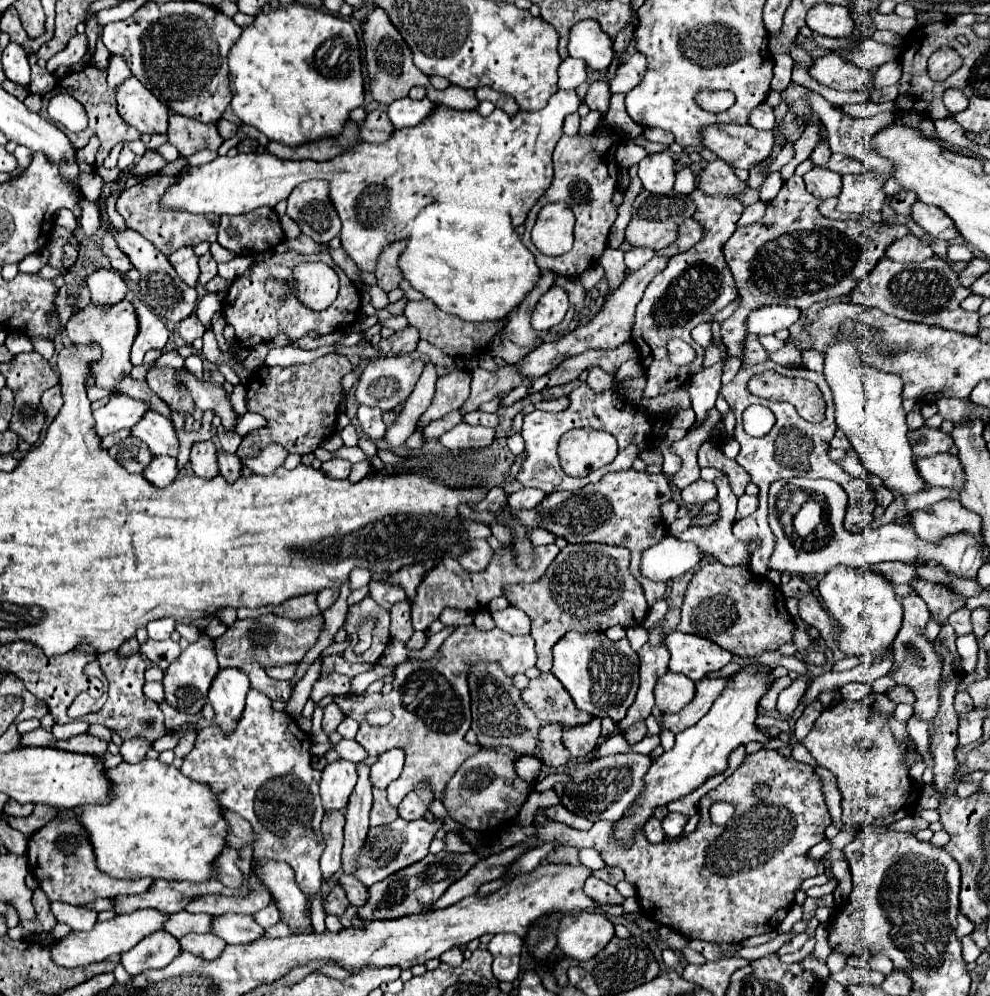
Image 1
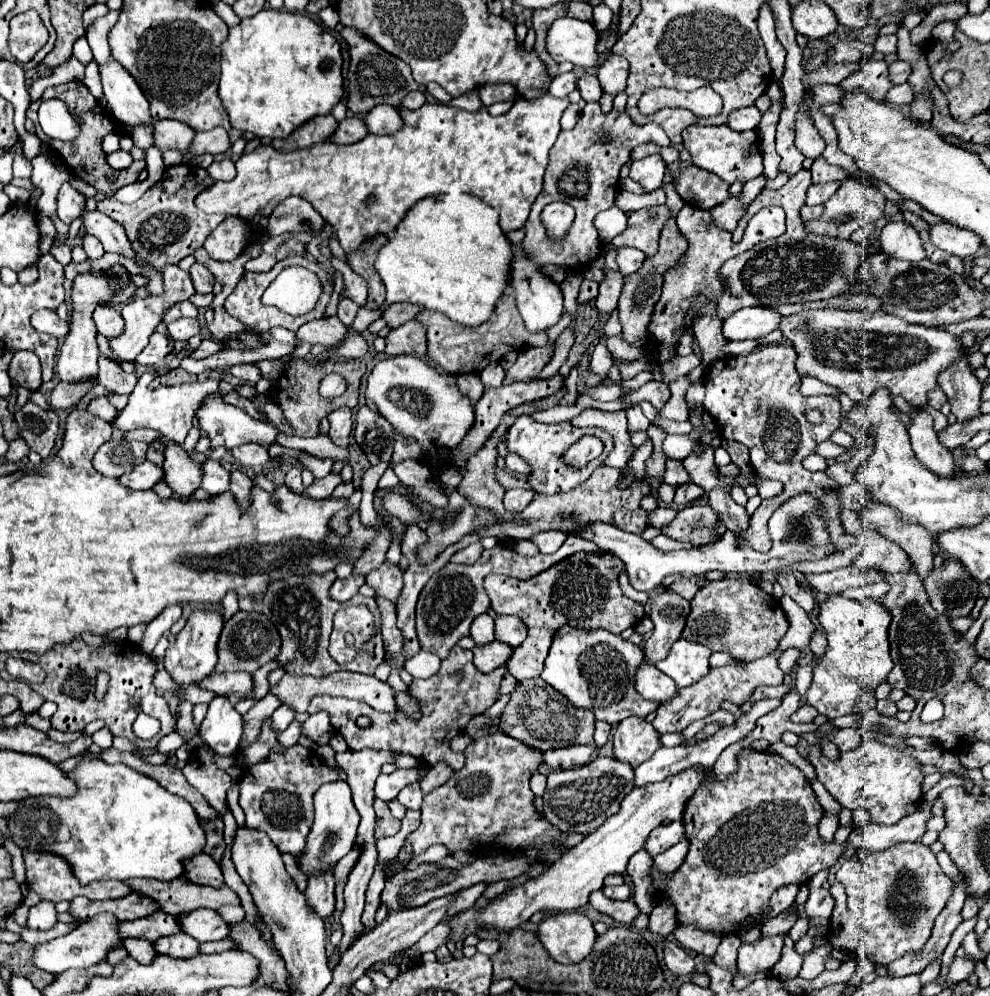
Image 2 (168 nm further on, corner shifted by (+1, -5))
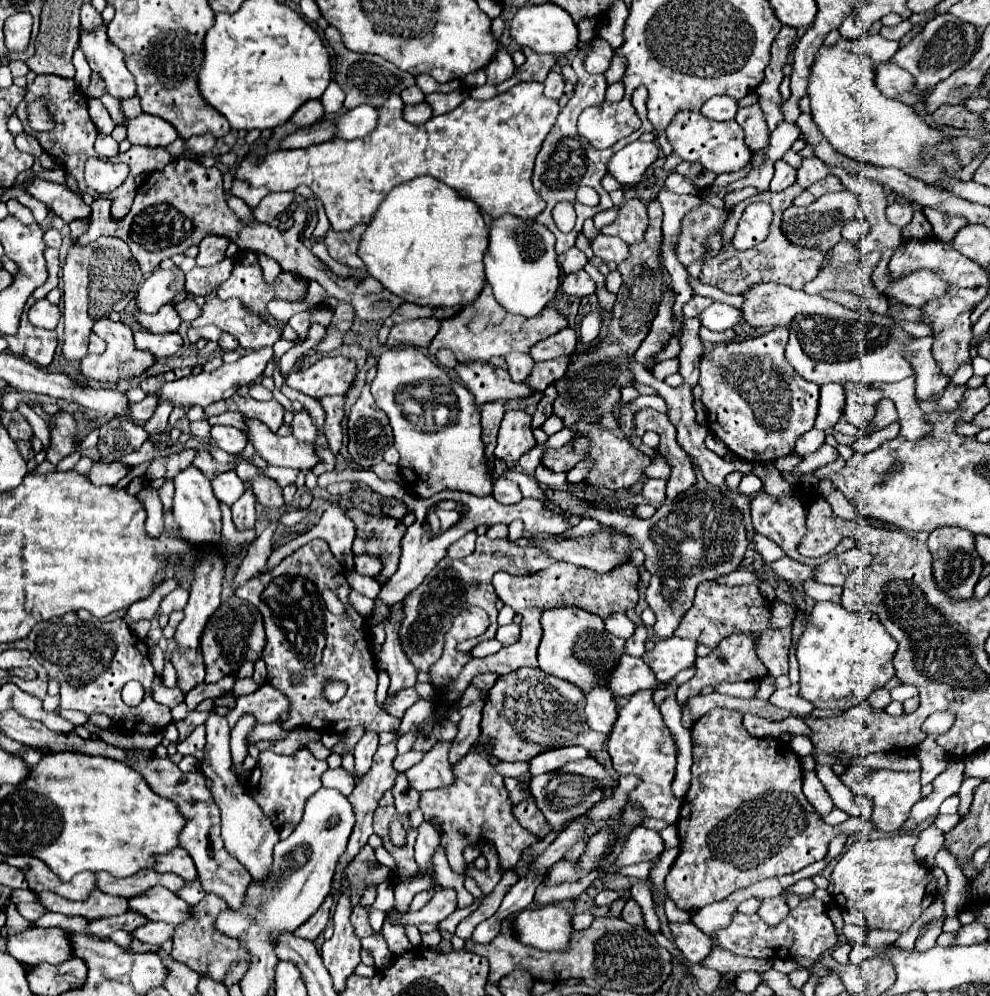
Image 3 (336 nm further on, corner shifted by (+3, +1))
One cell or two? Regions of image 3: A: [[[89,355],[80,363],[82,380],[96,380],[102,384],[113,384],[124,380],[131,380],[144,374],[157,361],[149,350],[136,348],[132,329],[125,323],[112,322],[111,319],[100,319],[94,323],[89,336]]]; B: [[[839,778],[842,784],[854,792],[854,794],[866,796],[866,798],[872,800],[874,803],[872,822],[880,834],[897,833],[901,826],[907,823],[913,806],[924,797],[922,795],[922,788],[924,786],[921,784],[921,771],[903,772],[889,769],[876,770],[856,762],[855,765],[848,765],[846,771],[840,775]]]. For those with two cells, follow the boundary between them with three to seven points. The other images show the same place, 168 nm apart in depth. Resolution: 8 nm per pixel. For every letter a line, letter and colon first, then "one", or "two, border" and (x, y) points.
A: two, border (93, 330), (106, 344), (100, 354), (89, 355)
B: one

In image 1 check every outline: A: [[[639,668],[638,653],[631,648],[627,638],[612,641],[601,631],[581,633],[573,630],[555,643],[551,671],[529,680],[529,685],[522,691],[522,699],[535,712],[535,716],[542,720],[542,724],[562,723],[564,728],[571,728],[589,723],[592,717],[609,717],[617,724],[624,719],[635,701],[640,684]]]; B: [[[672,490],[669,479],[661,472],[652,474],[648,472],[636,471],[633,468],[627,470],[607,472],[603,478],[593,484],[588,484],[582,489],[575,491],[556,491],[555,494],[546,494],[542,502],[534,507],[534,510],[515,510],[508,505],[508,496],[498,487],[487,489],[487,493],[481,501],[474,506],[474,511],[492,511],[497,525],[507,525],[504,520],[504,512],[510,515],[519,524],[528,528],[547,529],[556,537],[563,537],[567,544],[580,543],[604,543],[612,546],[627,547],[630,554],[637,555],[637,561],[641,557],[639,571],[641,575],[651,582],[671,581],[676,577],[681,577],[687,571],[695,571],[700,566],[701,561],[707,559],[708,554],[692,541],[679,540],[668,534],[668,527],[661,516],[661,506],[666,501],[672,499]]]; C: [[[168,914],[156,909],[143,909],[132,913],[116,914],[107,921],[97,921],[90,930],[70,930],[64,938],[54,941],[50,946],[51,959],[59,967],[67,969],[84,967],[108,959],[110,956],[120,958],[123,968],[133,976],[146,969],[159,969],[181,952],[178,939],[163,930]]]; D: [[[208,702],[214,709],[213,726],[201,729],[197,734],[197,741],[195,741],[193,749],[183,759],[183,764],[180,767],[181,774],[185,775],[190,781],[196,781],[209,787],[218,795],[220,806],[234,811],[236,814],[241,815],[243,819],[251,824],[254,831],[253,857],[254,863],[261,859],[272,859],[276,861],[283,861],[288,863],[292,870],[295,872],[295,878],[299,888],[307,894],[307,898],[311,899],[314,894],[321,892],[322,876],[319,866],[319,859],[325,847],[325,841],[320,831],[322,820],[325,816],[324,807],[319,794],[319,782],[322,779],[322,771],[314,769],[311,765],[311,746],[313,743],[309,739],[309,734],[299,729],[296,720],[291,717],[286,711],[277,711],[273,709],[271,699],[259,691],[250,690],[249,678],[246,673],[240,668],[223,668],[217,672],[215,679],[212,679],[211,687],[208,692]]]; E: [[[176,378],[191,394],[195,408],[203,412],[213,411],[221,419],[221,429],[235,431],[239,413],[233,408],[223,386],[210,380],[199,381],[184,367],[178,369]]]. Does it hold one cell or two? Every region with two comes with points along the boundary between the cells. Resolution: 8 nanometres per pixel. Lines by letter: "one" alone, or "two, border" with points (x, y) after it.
A: two, border (549, 672), (561, 683), (574, 704), (592, 716)
B: two, border (667, 534), (645, 549), (640, 554), (641, 556)
C: two, border (162, 930), (156, 930), (148, 934), (119, 957)
D: two, border (249, 689), (235, 728), (227, 735), (224, 735), (213, 726)
E: one

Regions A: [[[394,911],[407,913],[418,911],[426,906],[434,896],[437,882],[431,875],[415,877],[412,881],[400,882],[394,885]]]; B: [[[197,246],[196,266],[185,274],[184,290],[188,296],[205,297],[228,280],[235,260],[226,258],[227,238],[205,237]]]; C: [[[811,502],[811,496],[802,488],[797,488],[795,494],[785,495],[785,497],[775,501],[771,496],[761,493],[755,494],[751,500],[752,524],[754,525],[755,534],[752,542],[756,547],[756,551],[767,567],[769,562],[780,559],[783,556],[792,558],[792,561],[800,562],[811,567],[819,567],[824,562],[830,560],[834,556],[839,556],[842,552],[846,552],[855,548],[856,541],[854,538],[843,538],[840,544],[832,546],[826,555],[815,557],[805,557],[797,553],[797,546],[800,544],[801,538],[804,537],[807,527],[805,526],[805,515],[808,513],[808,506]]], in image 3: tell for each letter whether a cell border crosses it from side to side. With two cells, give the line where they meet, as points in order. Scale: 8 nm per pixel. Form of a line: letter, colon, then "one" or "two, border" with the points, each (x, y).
A: two, border (433, 889), (423, 889), (416, 893), (409, 903), (409, 910)
B: two, border (225, 258), (211, 265), (196, 266)
C: two, border (756, 533), (771, 539), (787, 555)

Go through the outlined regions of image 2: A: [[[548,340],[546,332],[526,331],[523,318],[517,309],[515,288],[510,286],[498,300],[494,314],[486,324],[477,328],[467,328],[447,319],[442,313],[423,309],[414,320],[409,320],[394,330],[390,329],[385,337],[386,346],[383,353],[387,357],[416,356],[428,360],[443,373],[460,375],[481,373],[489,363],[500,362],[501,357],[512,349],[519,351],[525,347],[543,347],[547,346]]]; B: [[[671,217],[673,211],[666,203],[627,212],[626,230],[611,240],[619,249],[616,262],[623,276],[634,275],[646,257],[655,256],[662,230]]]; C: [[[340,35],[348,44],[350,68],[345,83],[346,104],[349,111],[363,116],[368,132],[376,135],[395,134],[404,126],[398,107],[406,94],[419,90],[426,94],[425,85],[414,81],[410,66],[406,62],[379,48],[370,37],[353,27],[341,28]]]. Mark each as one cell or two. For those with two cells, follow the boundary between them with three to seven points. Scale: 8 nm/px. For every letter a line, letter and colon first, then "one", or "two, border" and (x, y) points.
A: two, border (414, 320), (425, 328), (426, 358)
B: two, border (619, 249), (627, 246), (637, 247), (646, 256)
C: two, border (397, 107), (388, 103), (382, 103), (370, 109), (363, 116)

